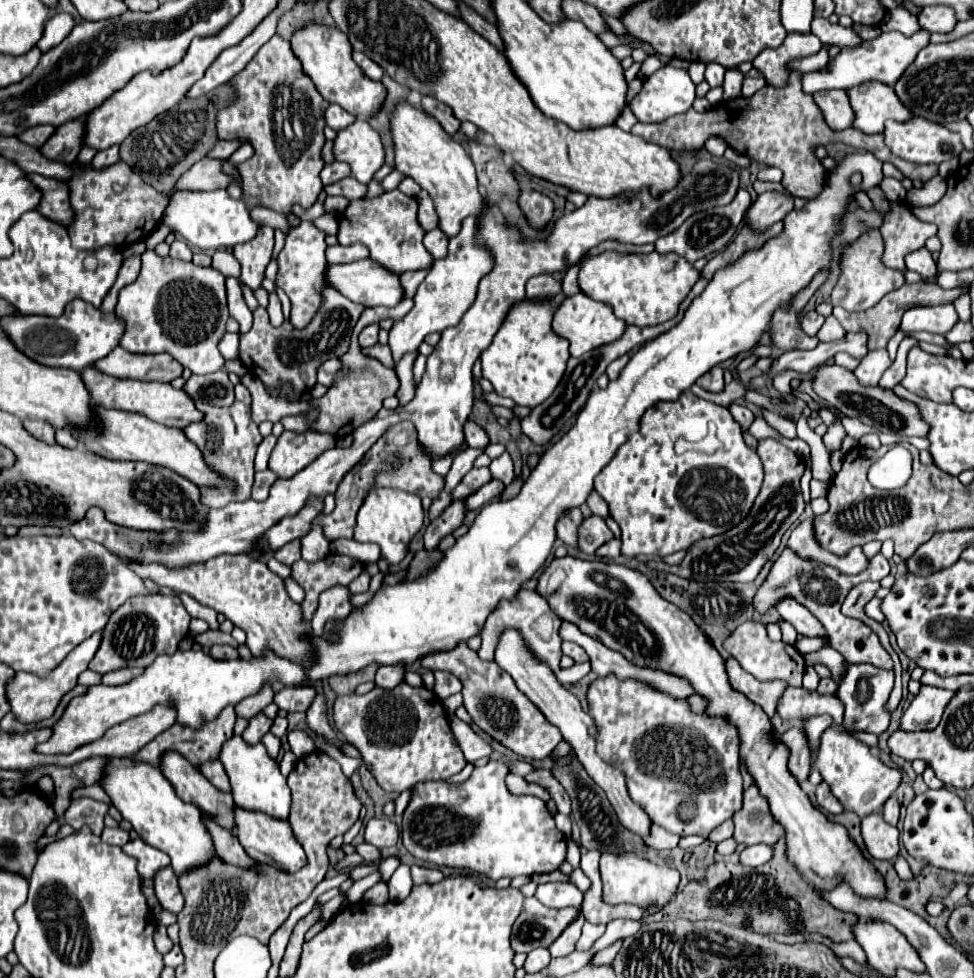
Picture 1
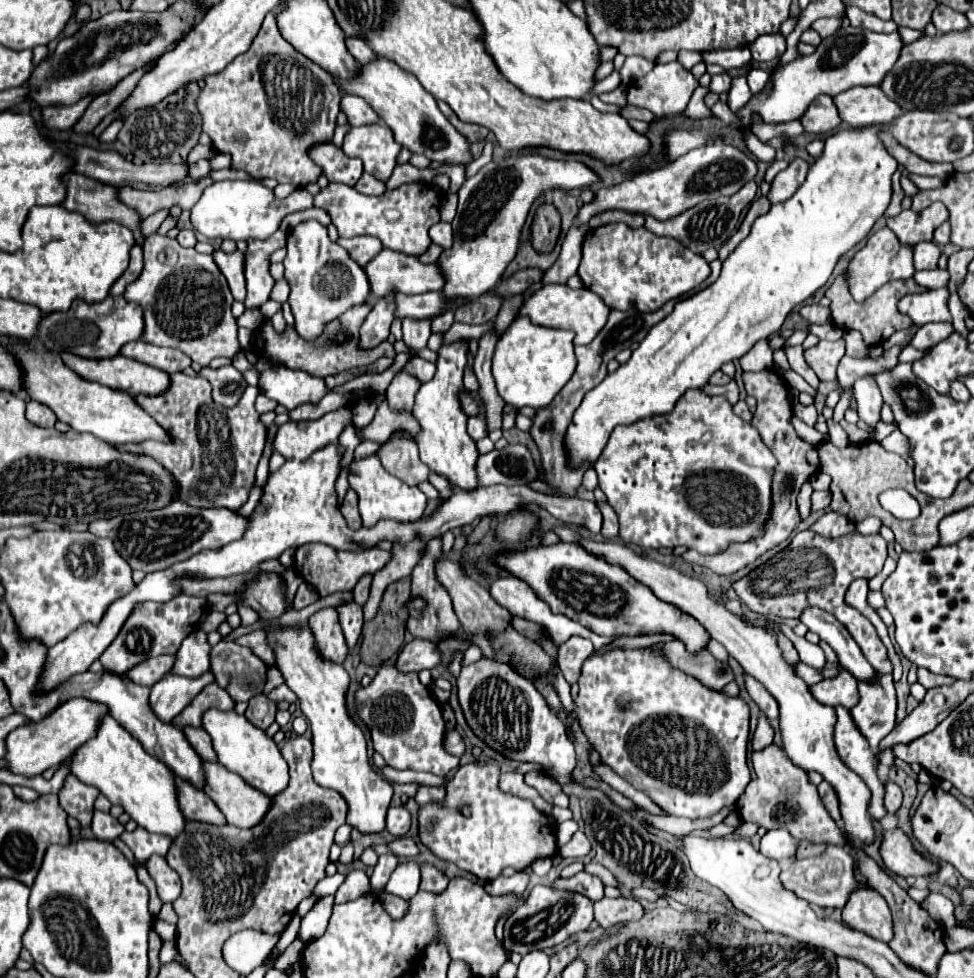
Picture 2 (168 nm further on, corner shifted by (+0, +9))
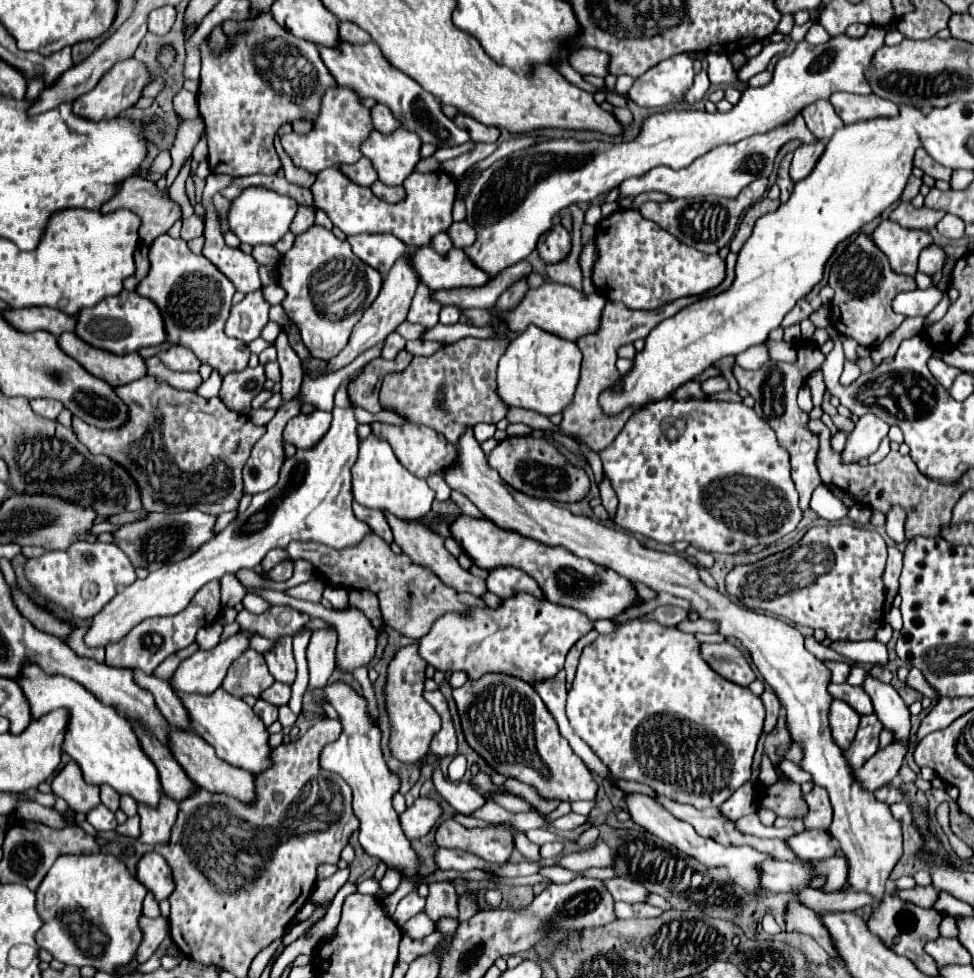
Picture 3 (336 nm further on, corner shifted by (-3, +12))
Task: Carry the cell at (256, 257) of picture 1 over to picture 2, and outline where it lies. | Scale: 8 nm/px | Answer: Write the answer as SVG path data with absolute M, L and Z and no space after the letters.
M276 230L266 240L248 240L244 252L244 274L246 274L246 308L260 306L268 300L270 290L274 286L274 278L270 274L270 256L274 250L286 246L286 234Z

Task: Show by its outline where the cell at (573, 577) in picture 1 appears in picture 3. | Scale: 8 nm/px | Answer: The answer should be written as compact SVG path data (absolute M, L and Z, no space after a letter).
M459 515L449 525L449 529L451 537L465 549L465 553L477 567L493 569L501 565L511 565L527 571L549 601L567 607L579 607L579 611L585 611L585 615L589 615L589 619L593 621L611 619L637 599L637 591L631 587L631 581L617 575L613 569L601 567L589 559L577 559L573 553L563 551L561 547L549 547L519 533L501 529L487 517L475 519L469 515Z

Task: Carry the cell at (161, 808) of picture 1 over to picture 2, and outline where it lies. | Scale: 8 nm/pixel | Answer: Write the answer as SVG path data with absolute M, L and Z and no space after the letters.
M112 718L102 720L96 738L82 744L70 762L72 774L84 784L96 786L112 804L120 804L124 812L142 828L170 836L176 840L186 828L186 816L178 804L176 776L162 762L146 754L142 744Z

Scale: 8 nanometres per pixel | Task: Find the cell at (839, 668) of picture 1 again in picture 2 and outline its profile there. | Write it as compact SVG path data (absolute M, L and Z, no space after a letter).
M838 666L838 674L834 678L828 678L810 686L810 692L818 702L832 708L834 706L852 708L858 702L856 678L844 666Z

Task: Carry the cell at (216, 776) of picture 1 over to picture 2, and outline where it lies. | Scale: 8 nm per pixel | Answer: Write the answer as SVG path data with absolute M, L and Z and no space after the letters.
M186 728L184 730L188 742L192 744L192 748L200 754L200 758L204 762L218 762L216 754L214 754L214 748L212 748L212 742L210 742L210 736L206 734L206 730L202 728Z

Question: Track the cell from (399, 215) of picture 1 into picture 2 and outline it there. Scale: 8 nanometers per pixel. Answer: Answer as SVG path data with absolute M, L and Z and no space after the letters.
M330 182L324 190L320 190L320 194L314 196L314 204L330 214L332 224L336 224L342 238L354 238L362 234L374 236L384 248L410 256L420 256L428 250L428 228L440 220L440 194L434 192L432 186L420 182L404 184L380 196L364 196L346 184Z

